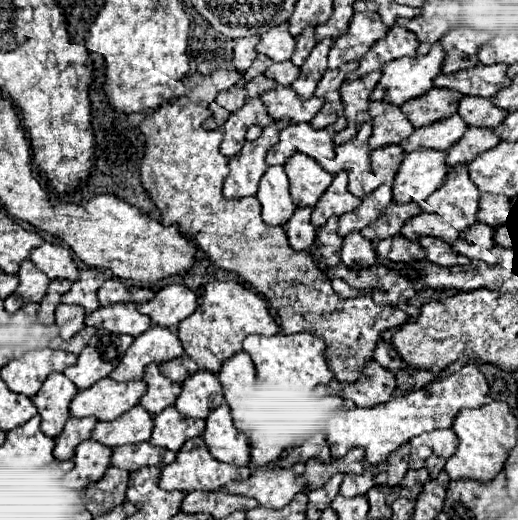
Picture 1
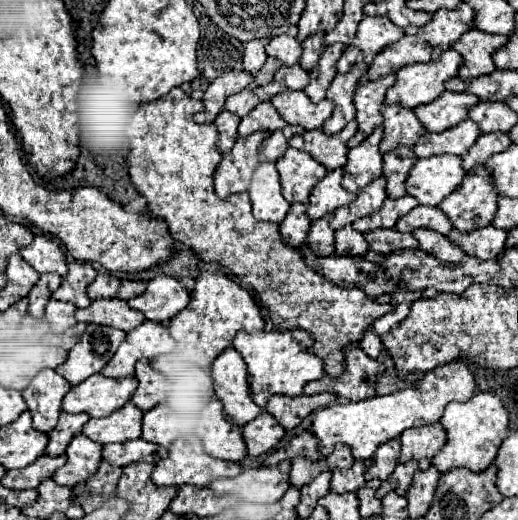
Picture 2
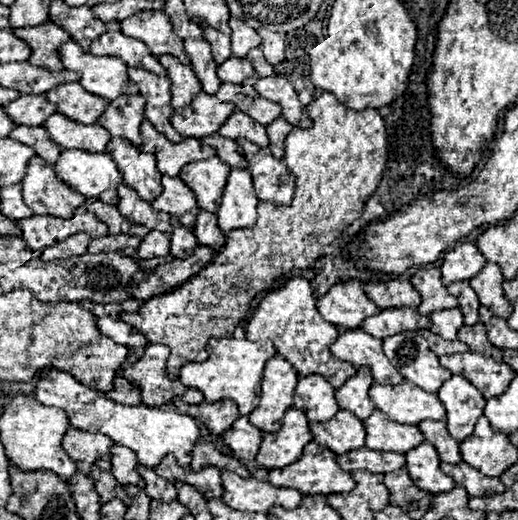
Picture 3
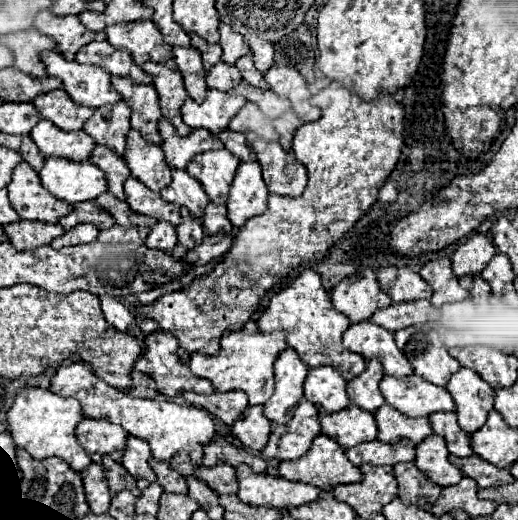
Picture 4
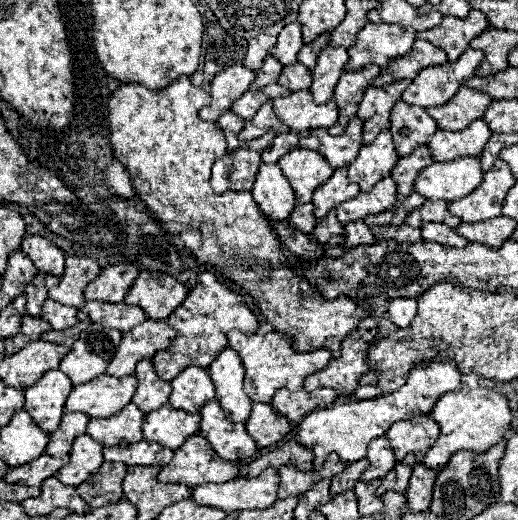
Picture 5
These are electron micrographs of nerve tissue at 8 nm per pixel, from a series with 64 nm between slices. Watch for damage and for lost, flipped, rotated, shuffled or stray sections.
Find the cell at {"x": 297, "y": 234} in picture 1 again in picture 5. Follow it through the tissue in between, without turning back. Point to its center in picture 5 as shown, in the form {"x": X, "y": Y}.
{"x": 302, "y": 218}

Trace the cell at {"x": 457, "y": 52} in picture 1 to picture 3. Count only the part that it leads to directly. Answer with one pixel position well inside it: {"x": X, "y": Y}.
{"x": 45, "y": 41}

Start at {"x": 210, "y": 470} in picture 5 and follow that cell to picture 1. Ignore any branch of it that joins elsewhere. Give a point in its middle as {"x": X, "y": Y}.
{"x": 196, "y": 469}

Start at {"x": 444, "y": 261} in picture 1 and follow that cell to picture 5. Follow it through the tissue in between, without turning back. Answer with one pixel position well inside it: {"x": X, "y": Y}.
{"x": 433, "y": 232}

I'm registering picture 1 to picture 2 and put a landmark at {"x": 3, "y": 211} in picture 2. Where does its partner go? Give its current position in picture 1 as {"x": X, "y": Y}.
{"x": 12, "y": 215}

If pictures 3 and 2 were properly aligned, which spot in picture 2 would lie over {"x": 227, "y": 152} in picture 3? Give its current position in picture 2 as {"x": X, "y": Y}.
{"x": 279, "y": 145}

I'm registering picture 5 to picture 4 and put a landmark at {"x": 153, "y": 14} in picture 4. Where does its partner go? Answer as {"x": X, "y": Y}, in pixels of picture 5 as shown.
{"x": 364, "y": 14}

